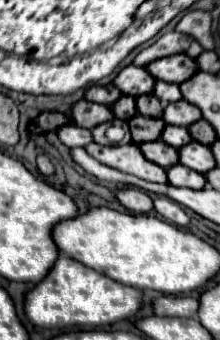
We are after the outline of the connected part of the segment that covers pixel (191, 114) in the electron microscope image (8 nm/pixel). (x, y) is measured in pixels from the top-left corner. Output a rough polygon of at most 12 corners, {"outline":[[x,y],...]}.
{"outline":[[190,102],[166,104],[166,124],[190,126],[202,118]]}

